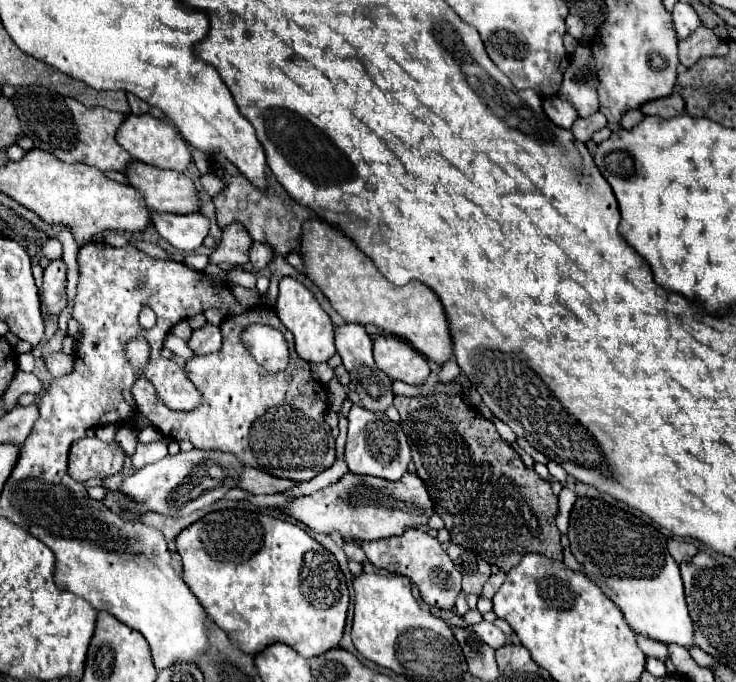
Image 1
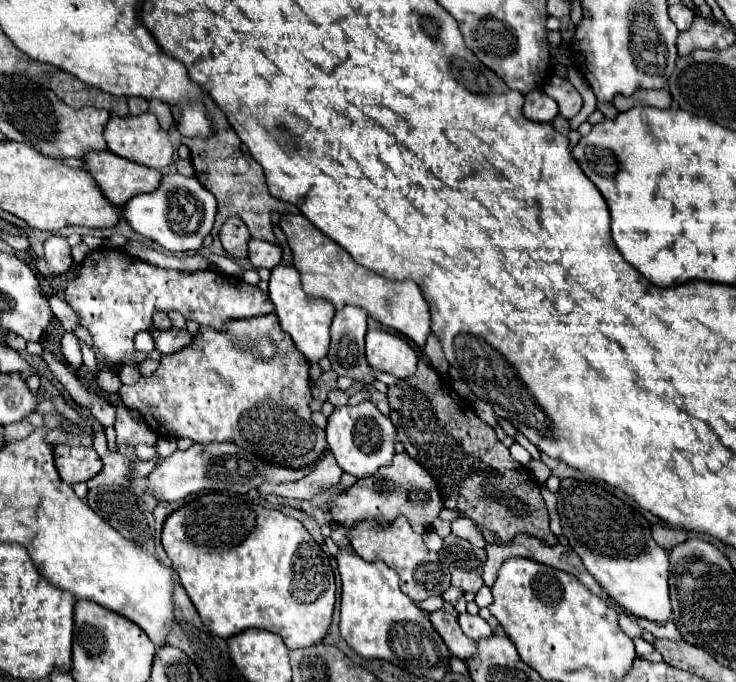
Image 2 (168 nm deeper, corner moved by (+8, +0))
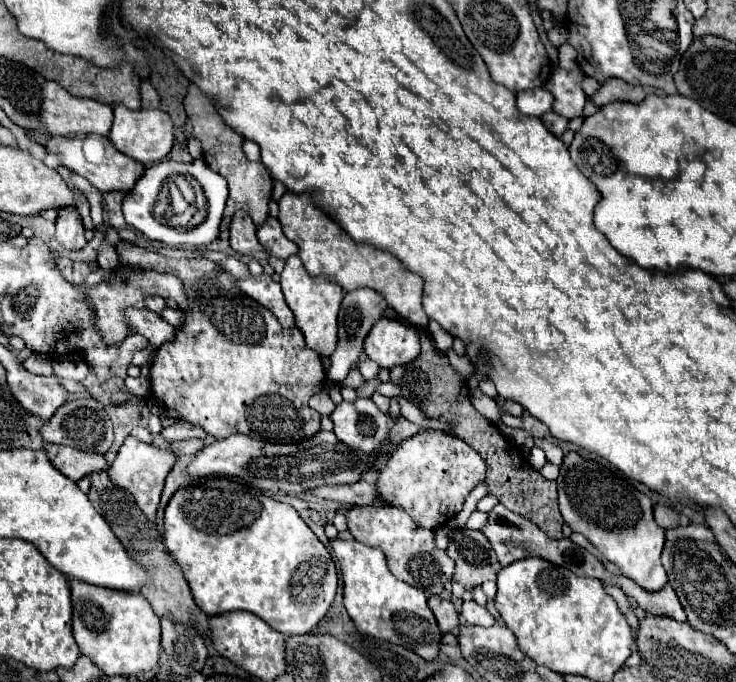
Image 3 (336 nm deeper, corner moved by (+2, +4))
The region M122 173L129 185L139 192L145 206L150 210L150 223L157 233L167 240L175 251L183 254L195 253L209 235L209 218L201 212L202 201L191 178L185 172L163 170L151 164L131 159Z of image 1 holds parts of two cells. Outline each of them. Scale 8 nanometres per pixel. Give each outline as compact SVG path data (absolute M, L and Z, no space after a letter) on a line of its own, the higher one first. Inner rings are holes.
M131 159L127 168L122 173L126 176L129 185L139 192L145 206L150 211L169 212L178 215L188 215L202 208L201 197L191 178L185 172L176 170L163 170L151 164L144 164L138 160Z
M201 209L188 215L150 211L150 223L175 251L195 253L209 235L209 218Z

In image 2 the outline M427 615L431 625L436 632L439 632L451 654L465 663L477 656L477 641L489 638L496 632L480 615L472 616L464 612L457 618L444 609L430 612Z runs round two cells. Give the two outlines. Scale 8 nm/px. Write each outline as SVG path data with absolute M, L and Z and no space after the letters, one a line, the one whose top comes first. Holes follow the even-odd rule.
M444 609L430 612L427 615L431 625L433 625L436 632L439 632L453 656L463 660L465 663L467 663L467 660L477 656L477 641L473 641L472 638L469 638L461 631L457 617L452 616Z
M464 612L458 615L458 623L461 631L469 636L469 638L472 638L473 641L489 638L496 632L480 615L472 616Z

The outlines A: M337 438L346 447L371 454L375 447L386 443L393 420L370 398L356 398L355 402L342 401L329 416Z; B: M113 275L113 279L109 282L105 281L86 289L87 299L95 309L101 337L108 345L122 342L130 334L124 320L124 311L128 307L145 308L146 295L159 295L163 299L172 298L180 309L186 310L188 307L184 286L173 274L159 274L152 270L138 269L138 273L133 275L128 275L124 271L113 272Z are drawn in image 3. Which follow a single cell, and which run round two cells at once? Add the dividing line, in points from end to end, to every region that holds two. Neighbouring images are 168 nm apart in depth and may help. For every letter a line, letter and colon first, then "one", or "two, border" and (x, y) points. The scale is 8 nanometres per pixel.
A: one
B: one

